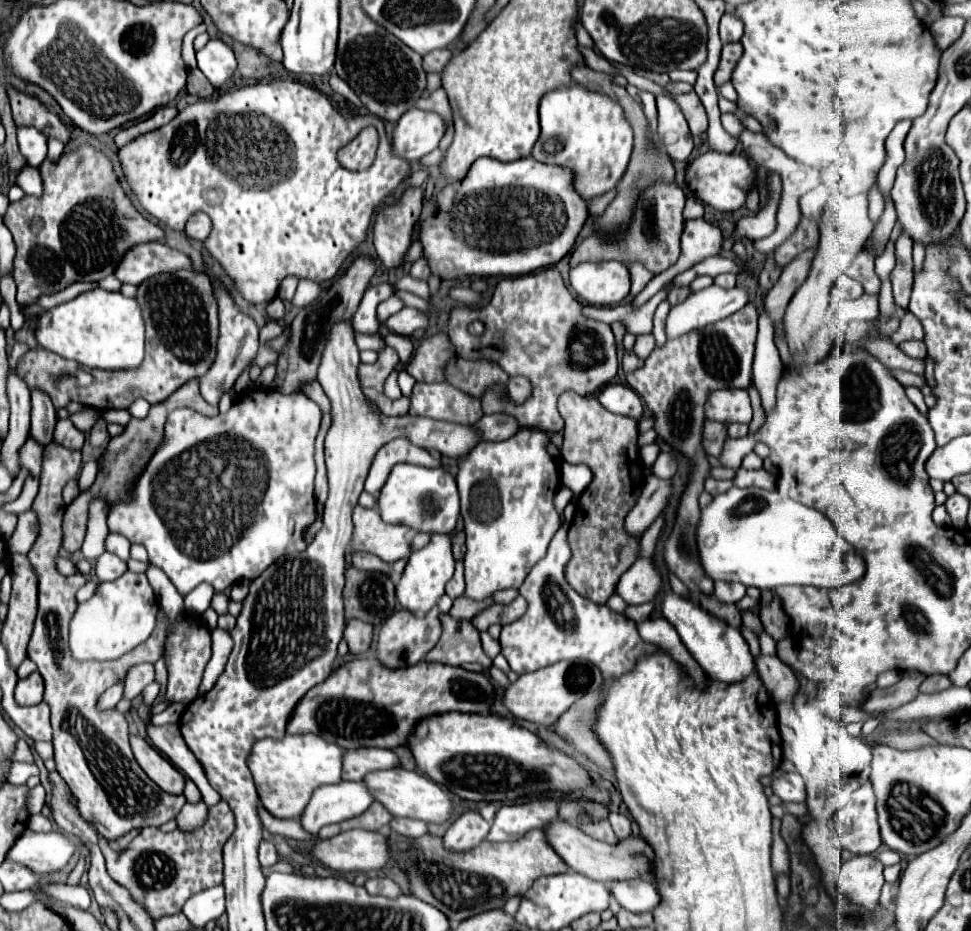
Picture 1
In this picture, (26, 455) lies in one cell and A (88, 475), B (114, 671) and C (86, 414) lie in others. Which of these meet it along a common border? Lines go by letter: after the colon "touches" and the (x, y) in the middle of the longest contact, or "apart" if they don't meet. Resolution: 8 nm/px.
A: apart
B: touches (42, 461)
C: apart

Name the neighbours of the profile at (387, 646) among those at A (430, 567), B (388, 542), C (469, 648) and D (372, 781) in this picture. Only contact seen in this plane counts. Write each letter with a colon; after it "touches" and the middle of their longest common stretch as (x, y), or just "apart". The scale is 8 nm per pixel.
A: touches (414, 613)
B: apart
C: touches (438, 638)
D: apart

